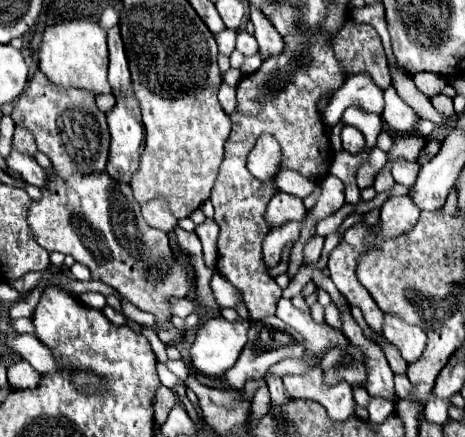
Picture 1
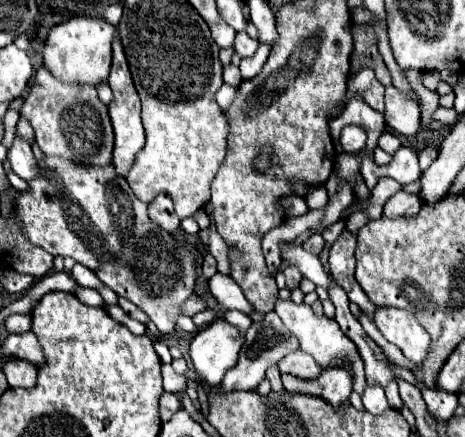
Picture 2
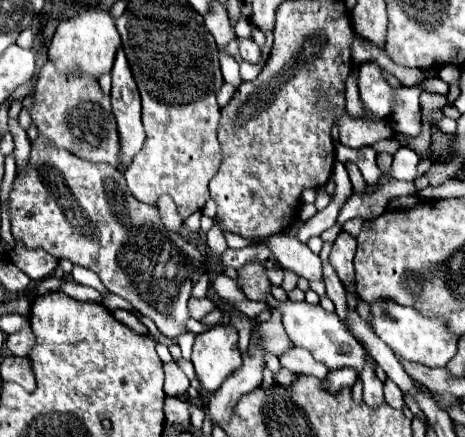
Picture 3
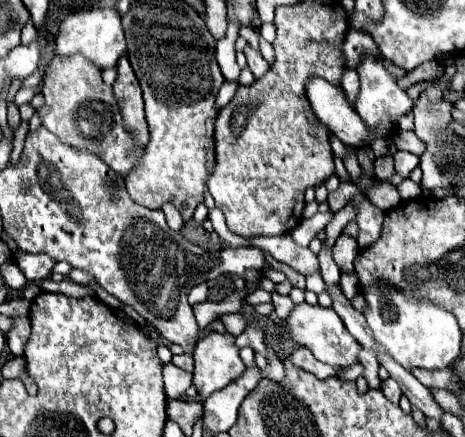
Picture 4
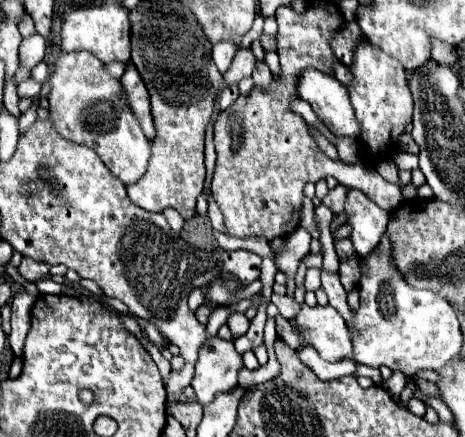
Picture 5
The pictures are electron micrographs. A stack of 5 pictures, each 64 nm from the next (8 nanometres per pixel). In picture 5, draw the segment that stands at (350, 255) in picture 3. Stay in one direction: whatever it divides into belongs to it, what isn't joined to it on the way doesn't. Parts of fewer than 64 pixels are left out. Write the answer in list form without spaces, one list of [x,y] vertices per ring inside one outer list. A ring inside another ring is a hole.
[[[340,238],[340,240],[334,242],[334,246],[336,246],[336,254],[338,254],[340,260],[348,260],[348,258],[352,258],[356,254],[350,238]]]

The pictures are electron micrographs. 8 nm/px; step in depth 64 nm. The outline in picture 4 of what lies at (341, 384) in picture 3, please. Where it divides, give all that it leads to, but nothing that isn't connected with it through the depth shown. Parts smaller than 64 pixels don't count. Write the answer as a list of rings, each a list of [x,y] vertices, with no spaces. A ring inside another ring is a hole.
[[[354,364],[354,366],[348,366],[348,368],[344,368],[344,370],[338,370],[338,372],[336,372],[336,378],[354,382],[358,376],[362,376],[362,372],[364,372],[362,364]]]

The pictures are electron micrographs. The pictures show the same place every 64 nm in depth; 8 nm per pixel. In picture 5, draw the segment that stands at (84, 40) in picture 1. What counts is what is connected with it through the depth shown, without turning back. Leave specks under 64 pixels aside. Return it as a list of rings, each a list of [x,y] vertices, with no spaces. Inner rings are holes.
[[[104,4],[98,8],[78,8],[64,16],[62,32],[60,32],[60,48],[62,52],[86,50],[94,54],[100,62],[128,62],[130,60],[130,24],[128,10],[120,4]]]

